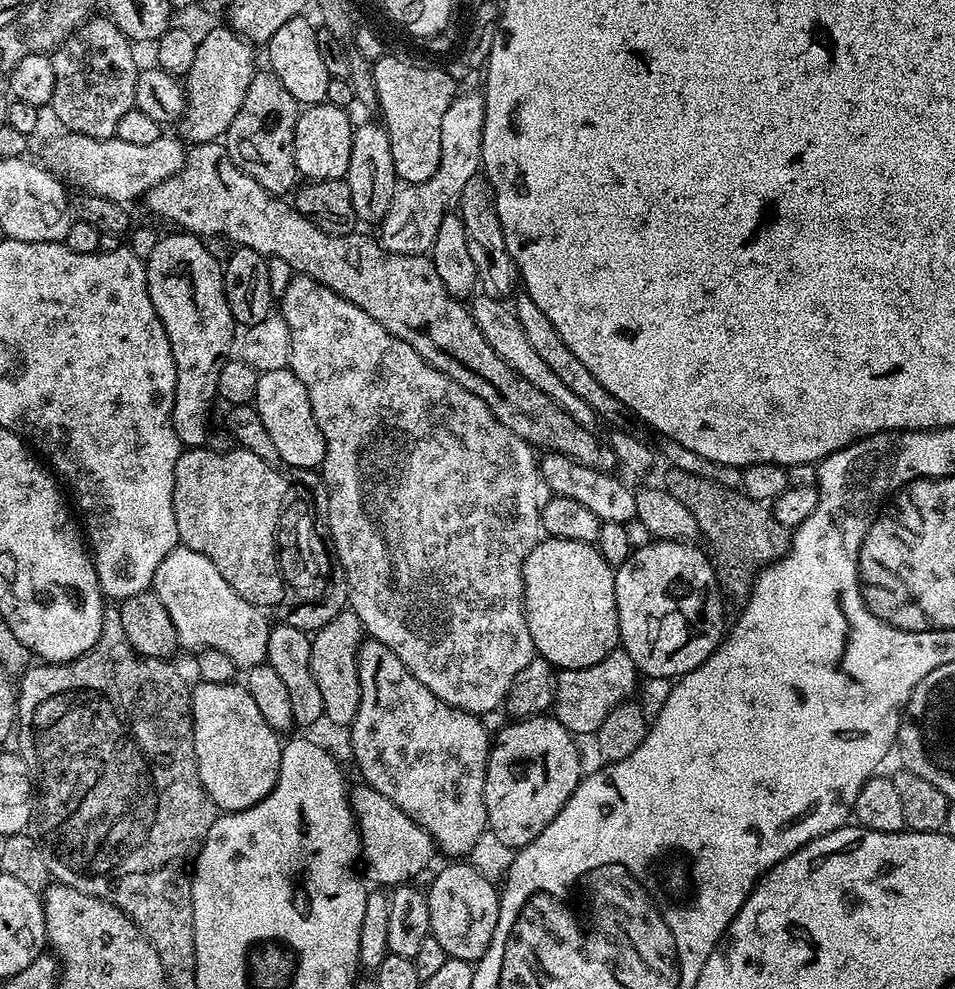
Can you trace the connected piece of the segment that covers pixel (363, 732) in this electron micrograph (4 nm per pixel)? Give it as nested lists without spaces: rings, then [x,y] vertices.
[[[371,638],[361,643],[356,657],[358,658],[358,676],[360,682],[360,701],[358,714],[353,718],[352,756],[360,767],[359,779],[369,784],[378,794],[386,794],[398,810],[402,810],[418,826],[422,826],[432,835],[437,849],[445,852],[448,858],[464,858],[473,850],[484,832],[488,831],[486,818],[486,766],[490,732],[484,729],[484,720],[461,708],[450,706],[426,690],[414,674],[382,642]]]

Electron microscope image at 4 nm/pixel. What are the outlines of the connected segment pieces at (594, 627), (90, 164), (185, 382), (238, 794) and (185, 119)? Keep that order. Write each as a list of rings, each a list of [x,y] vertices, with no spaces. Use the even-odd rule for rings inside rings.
[[[544,538],[524,563],[524,613],[530,638],[536,647],[536,656],[548,660],[556,670],[562,668],[585,668],[602,662],[620,644],[618,610],[613,568],[602,558],[595,544]]]
[[[67,130],[59,134],[61,136],[54,137],[45,146],[43,166],[65,185],[80,188],[76,190],[81,193],[110,198],[123,205],[139,196],[140,199],[147,197],[148,191],[158,186],[158,182],[166,182],[166,178],[178,174],[186,157],[185,145],[175,135],[172,137],[162,134],[158,142],[149,142],[147,146],[133,146],[130,142],[115,138],[90,138],[86,134]]]
[[[172,230],[169,236],[157,239],[154,251],[146,257],[146,282],[150,302],[170,338],[170,350],[174,354],[176,367],[176,389],[172,407],[172,429],[178,434],[185,449],[203,448],[208,441],[208,423],[212,420],[212,403],[217,403],[218,374],[222,366],[233,355],[232,335],[238,331],[230,314],[230,306],[224,293],[224,269],[221,261],[216,260],[206,250],[204,240],[183,230]]]
[[[200,682],[191,689],[192,693],[192,729],[194,730],[194,754],[196,755],[196,765],[198,766],[198,774],[202,786],[208,792],[209,798],[213,800],[217,809],[224,812],[237,812],[238,810],[246,810],[250,806],[254,806],[262,798],[266,798],[266,794],[270,794],[272,789],[276,787],[276,779],[280,773],[280,750],[282,747],[281,737],[270,726],[266,726],[266,718],[262,718],[262,713],[258,711],[258,705],[255,704],[254,698],[250,698],[247,687],[243,683],[233,682],[231,684],[219,684],[218,682]]]
[[[223,27],[212,28],[204,37],[199,37],[194,66],[190,66],[183,81],[186,103],[178,129],[179,135],[192,146],[219,141],[227,133],[234,114],[242,110],[242,98],[246,98],[246,90],[250,90],[250,82],[258,71],[253,45],[231,27]]]

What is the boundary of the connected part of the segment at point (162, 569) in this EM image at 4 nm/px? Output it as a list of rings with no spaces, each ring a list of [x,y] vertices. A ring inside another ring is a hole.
[[[178,546],[158,562],[158,570],[152,579],[151,591],[162,598],[162,606],[166,606],[166,614],[170,614],[170,622],[174,622],[174,630],[180,639],[180,648],[196,648],[203,650],[213,648],[222,650],[226,658],[236,663],[237,669],[247,670],[265,663],[266,638],[270,627],[265,613],[255,604],[246,602],[246,598],[238,598],[218,574],[218,566],[210,562],[204,554]]]

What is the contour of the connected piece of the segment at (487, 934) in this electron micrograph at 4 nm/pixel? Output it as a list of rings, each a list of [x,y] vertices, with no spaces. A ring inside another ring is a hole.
[[[448,862],[426,888],[426,895],[430,906],[430,934],[441,943],[444,953],[454,960],[480,960],[490,946],[490,938],[494,938],[494,926],[498,926],[500,892],[497,885],[468,862]]]

